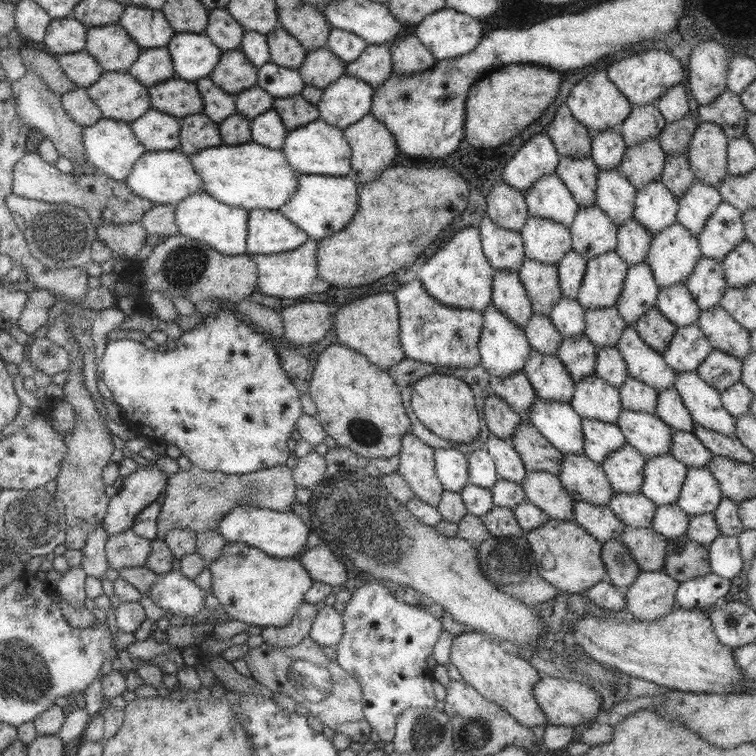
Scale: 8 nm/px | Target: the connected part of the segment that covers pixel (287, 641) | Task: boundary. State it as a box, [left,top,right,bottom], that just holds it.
[261,600,322,647]

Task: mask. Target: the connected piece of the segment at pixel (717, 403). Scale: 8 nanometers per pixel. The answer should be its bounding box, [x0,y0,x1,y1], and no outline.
[673,372,736,437]

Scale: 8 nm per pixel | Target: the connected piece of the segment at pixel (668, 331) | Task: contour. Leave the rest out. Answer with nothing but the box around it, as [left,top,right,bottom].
[635,307,677,354]

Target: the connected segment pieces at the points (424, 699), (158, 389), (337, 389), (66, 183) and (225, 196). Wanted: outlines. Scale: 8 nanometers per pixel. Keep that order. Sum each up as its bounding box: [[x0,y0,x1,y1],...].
[[337,584,445,743],[97,309,304,475],[309,343,411,460],[12,151,153,227],[190,141,298,210]]

